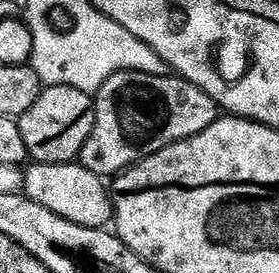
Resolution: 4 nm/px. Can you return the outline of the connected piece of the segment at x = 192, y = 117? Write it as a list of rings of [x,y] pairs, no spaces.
[[[117,73],[98,88],[94,97],[92,135],[88,135],[88,143],[84,143],[78,161],[94,175],[113,179],[134,165],[139,165],[145,157],[164,151],[164,147],[200,135],[200,131],[212,127],[219,116],[218,104],[204,90],[177,75],[157,77],[147,73]]]

